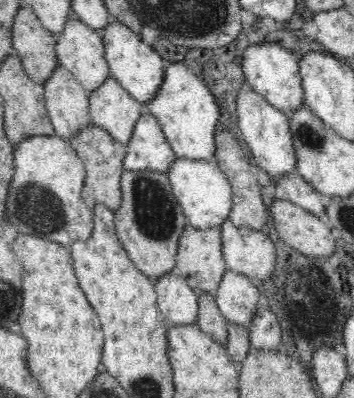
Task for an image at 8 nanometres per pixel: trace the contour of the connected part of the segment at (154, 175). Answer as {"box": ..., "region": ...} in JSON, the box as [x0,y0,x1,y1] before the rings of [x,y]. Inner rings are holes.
{"box":[113,171,186,280],"region":[[[127,171],[121,175],[121,205],[114,211],[113,221],[118,240],[135,267],[147,277],[157,280],[175,271],[175,255],[186,217],[173,195],[167,174],[159,171]]]}

